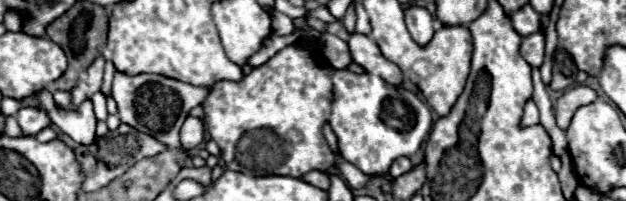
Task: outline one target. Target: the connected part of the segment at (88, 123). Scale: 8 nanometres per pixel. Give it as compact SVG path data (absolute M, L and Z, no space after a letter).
M48 89L38 91L36 99L38 99L38 107L48 113L52 123L58 125L76 143L90 145L96 141L96 115L90 99L86 99L76 111L60 111Z

